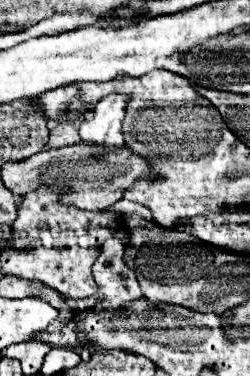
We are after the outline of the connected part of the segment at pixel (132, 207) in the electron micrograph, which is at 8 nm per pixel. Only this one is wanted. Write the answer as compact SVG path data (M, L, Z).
M124 198L119 200L119 202L116 202L113 206L105 208L100 212L102 214L110 213L116 215L130 215L136 213L148 221L153 221L152 213L150 210L136 202L132 202Z

